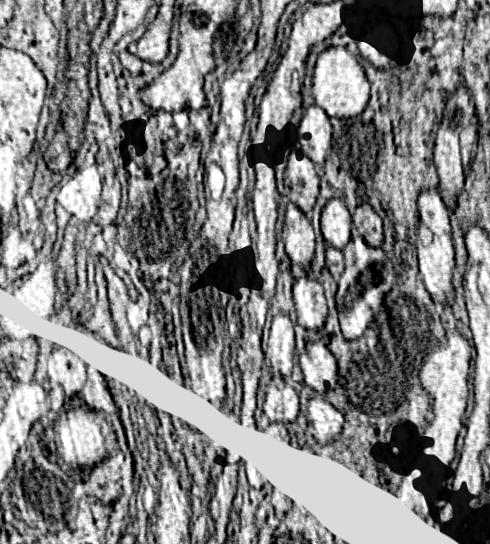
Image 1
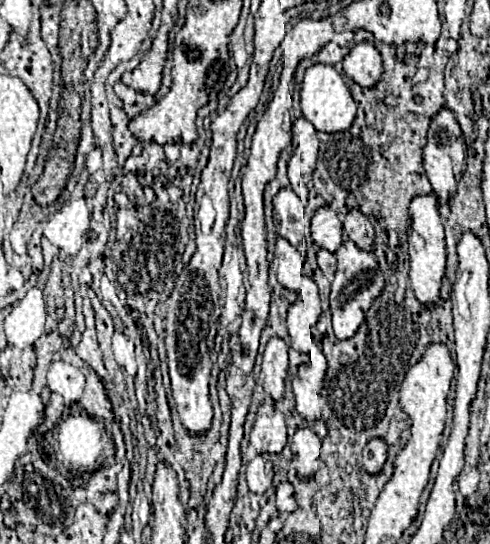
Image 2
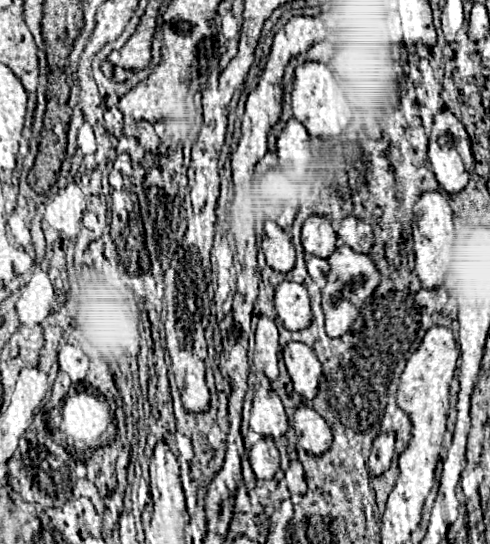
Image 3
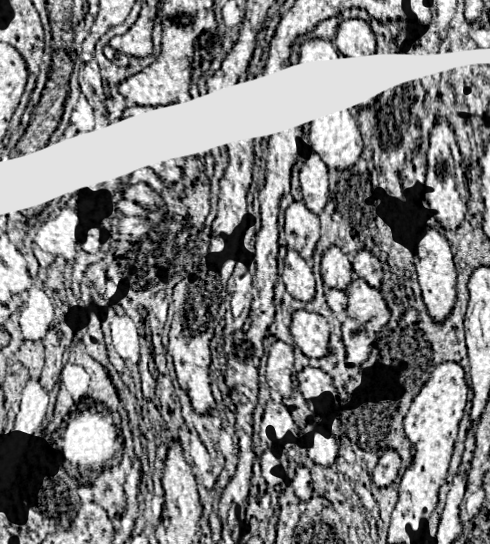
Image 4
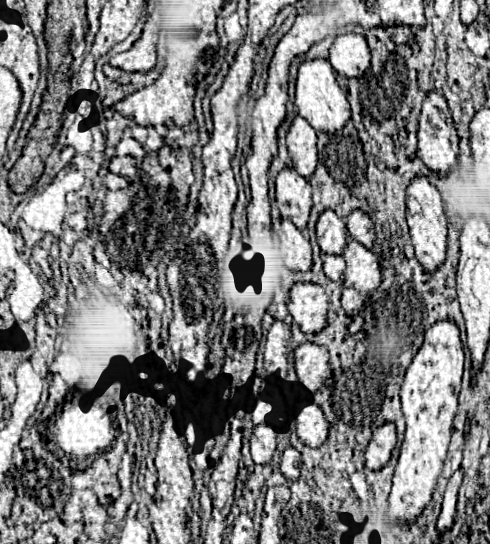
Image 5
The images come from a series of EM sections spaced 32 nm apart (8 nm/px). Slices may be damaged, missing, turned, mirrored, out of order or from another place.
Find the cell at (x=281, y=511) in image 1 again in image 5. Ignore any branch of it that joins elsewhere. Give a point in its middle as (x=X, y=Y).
(x=291, y=464)

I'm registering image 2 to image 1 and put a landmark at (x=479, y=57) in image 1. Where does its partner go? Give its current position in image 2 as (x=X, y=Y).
(x=461, y=86)

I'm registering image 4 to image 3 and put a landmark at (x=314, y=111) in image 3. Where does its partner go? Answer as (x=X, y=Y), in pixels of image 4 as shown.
(x=332, y=146)

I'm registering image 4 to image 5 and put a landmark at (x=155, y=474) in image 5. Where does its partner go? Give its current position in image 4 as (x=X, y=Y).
(x=162, y=493)

